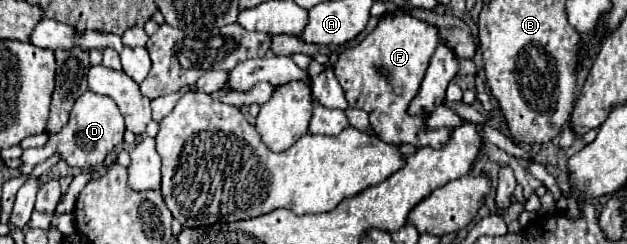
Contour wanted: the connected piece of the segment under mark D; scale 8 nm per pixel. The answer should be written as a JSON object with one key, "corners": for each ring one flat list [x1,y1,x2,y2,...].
{"corners":[[85,91,73,105,73,111,69,115,69,123,55,135,49,137,45,147,39,149,25,149,23,151,23,165,19,167,19,171,31,173,33,167,45,159,49,159,55,153,61,153,61,157,67,161,69,167,97,167,103,163,105,155,109,151,113,151,117,145,123,143,123,131,125,131,125,123,123,123,123,115,119,111,119,107,115,105,113,99,105,97,105,95,97,95,93,91]]}

